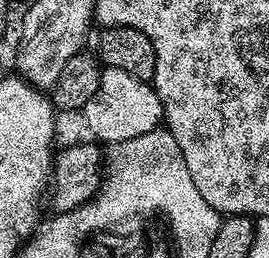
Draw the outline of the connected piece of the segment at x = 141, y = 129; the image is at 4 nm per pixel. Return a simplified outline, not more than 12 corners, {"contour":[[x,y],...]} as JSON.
{"contour":[[104,67],[82,110],[87,132],[114,146],[156,131],[154,87]]}

